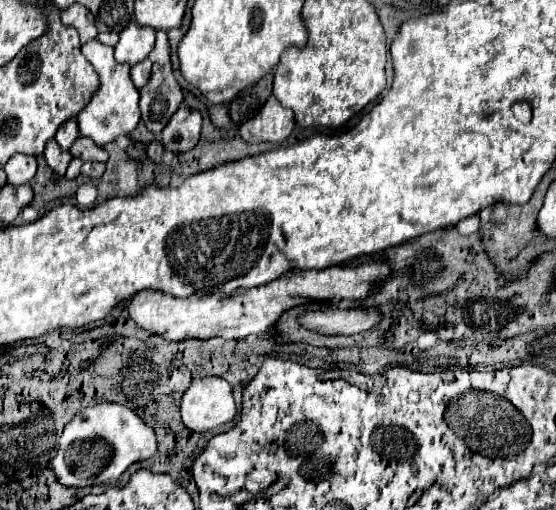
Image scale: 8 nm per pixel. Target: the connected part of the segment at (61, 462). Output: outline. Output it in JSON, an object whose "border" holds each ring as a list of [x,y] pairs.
{"border":[[[99,402],[73,416],[65,426],[51,470],[59,484],[83,488],[117,480],[133,462],[147,460],[157,452],[155,432],[133,410],[115,402]]]}

